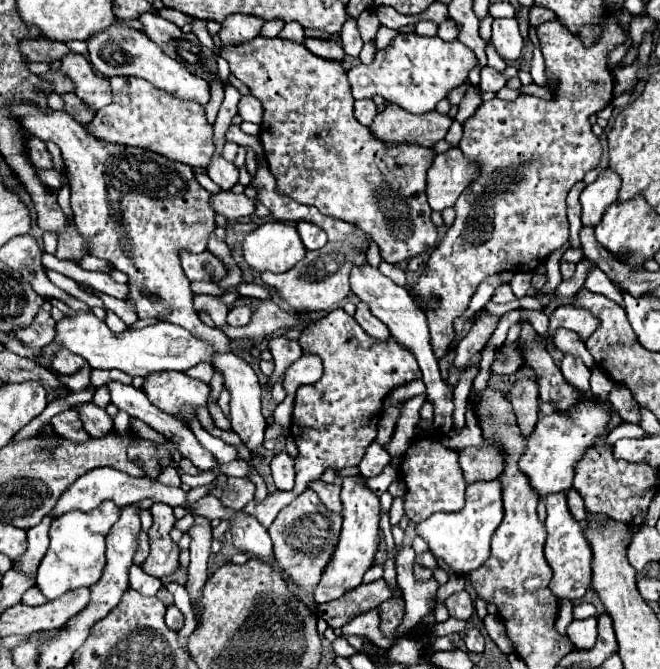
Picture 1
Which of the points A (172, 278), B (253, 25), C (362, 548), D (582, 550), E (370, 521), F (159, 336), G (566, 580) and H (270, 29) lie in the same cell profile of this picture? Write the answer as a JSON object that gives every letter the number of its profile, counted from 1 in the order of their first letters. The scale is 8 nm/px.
{"A":1,"B":2,"C":3,"D":4,"E":3,"F":5,"G":4,"H":6}

